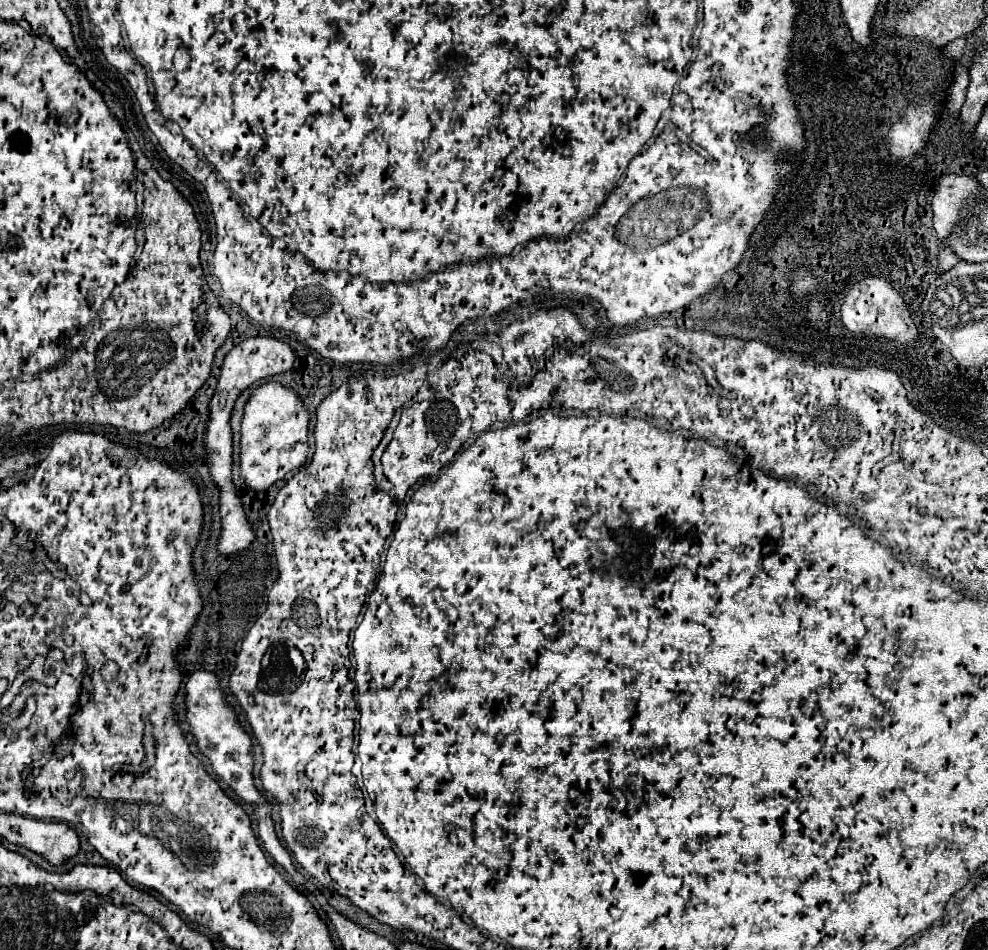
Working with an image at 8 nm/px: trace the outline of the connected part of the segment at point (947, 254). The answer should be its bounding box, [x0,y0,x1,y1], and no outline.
[939,247,961,273]

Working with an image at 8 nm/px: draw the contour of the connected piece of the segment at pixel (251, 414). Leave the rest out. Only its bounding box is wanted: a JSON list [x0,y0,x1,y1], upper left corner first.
[241,381,309,491]

